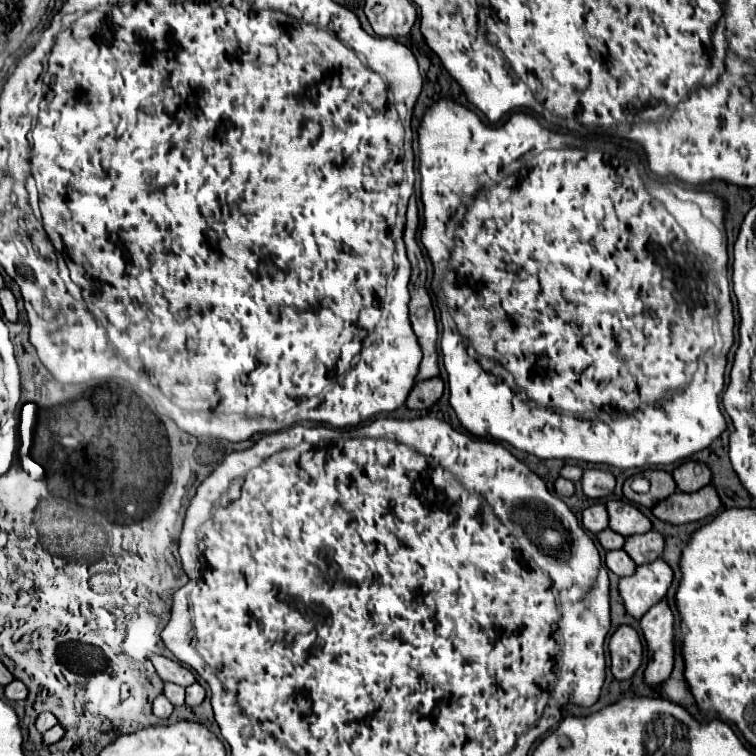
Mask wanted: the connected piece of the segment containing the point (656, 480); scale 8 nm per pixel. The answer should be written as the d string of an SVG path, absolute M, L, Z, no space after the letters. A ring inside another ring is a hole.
M643 471L641 475L645 479L649 479L651 489L645 495L639 495L639 493L633 493L631 491L629 481L627 481L623 485L623 495L631 503L637 503L637 505L643 505L643 507L653 509L653 505L657 505L659 501L663 501L665 497L669 497L671 493L675 493L675 481L673 481L673 477L669 473L665 473L665 471Z

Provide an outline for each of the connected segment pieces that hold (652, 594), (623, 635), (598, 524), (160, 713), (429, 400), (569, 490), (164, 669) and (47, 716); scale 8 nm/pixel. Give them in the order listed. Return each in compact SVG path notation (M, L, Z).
M655 559L635 569L633 575L619 579L619 595L625 611L641 619L657 601L661 601L671 587L673 571L663 559Z
M621 625L609 639L609 653L613 677L619 681L629 679L641 665L643 657L643 645L637 631L633 627Z
M597 503L583 511L583 527L591 533L599 533L609 527L609 515L605 513L605 505Z
M159 695L155 701L153 701L153 713L159 717L159 719L167 719L173 711L173 705L167 701L165 695Z
M433 377L433 379L429 379L429 381L417 383L417 385L411 389L411 393L409 393L405 405L407 405L409 409L427 409L427 407L431 407L441 395L443 395L443 381L441 381L441 377Z
M559 477L557 481L555 481L555 485L553 485L553 489L555 489L555 493L557 495L561 495L561 497L571 497L573 495L573 481L569 481L569 479L563 479L563 477Z
M151 655L151 661L157 669L157 675L163 681L169 681L169 683L175 683L175 685L181 685L181 687L189 687L189 685L195 683L195 675L185 665L171 661L167 657L159 657L159 655Z
M39 713L37 715L37 721L35 721L35 727L39 733L45 733L49 727L57 725L57 717L53 717L53 713Z

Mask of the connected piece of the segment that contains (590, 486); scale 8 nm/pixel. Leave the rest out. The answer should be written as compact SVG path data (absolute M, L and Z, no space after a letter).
M587 469L583 473L581 487L589 499L605 499L615 489L615 477L601 469Z

